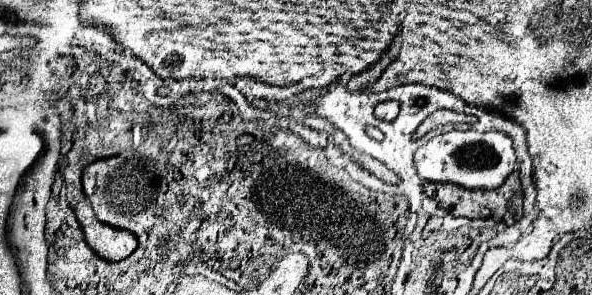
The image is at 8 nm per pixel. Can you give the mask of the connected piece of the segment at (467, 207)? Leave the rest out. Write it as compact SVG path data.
M512 173L504 185L500 189L494 189L494 191L468 191L464 187L458 187L458 185L452 185L452 183L426 183L424 185L424 193L430 195L442 209L450 211L452 215L456 217L470 217L470 219L476 219L476 217L494 217L494 213L500 211L500 217L496 217L498 221L504 219L504 215L508 217L510 223L518 221L522 217L522 187L520 187L520 177L518 173Z

